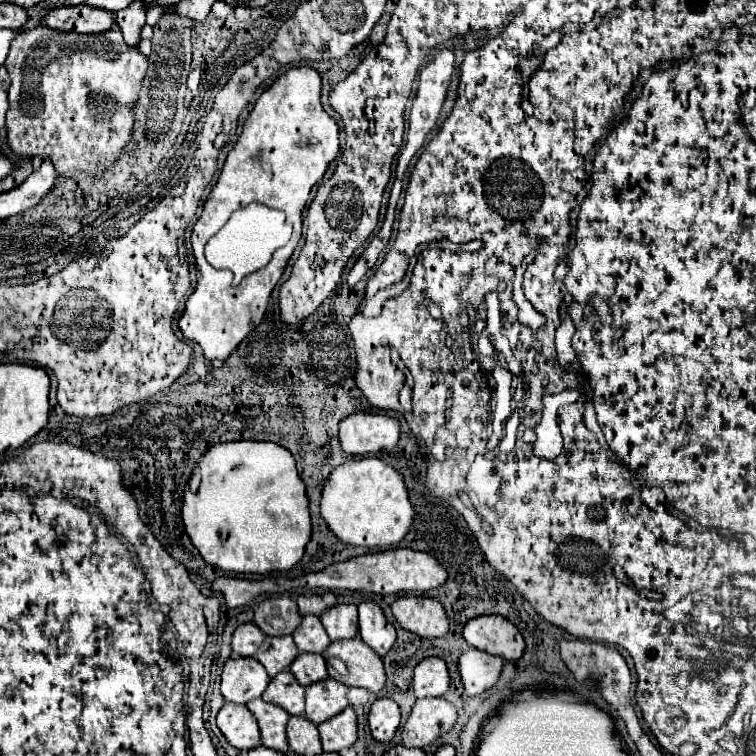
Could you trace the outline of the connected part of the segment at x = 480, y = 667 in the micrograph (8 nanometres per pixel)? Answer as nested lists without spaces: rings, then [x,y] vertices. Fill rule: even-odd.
[[[467,649],[459,657],[457,667],[459,667],[465,693],[475,697],[497,683],[501,667],[503,667],[503,659],[479,649]]]

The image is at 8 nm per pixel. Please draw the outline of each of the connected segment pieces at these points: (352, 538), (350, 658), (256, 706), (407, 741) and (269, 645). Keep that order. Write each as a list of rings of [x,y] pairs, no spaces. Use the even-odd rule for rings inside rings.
[[[377,457],[347,461],[335,467],[321,493],[321,517],[329,531],[349,545],[393,549],[407,535],[415,509],[401,473]]]
[[[359,637],[329,643],[329,647],[323,651],[327,673],[347,687],[363,687],[371,693],[377,693],[385,685],[383,661],[371,647],[357,639]],[[337,667],[343,667],[345,673],[339,673]]]
[[[255,699],[247,703],[249,711],[255,715],[259,729],[261,729],[261,743],[269,749],[287,753],[287,733],[285,725],[289,719],[289,713],[283,707],[275,707],[273,703],[265,703],[263,699]]]
[[[443,697],[417,699],[401,731],[405,747],[427,747],[445,735],[457,721],[457,709]]]
[[[283,635],[283,637],[267,637],[255,659],[265,667],[265,671],[275,677],[281,671],[287,671],[289,665],[293,663],[293,659],[299,655],[297,645],[293,643],[291,635]]]

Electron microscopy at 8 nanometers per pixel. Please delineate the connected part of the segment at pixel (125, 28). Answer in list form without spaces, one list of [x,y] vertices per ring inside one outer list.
[[[131,3],[127,9],[117,13],[117,25],[129,47],[137,47],[141,41],[141,29],[145,25],[145,11],[141,3]]]

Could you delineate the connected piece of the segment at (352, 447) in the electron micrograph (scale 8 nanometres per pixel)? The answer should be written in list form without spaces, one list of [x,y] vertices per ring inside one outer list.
[[[377,413],[349,415],[339,421],[339,441],[343,451],[353,455],[389,451],[399,441],[399,421]]]

